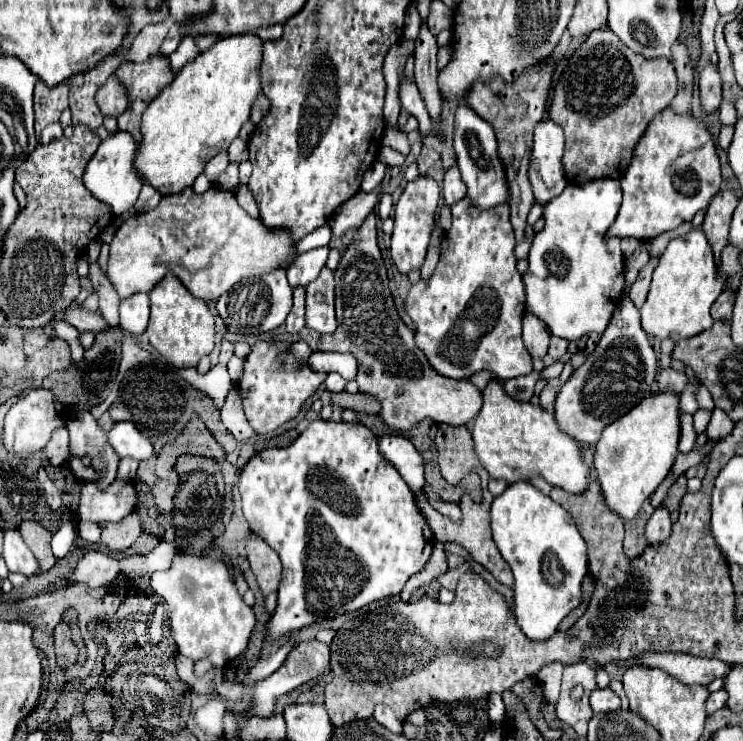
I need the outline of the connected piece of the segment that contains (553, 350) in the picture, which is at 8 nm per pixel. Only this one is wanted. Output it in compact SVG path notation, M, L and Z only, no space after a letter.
M553 336L553 338L551 338L551 344L549 344L549 356L551 356L555 362L559 362L559 360L567 354L567 346L569 346L567 340Z

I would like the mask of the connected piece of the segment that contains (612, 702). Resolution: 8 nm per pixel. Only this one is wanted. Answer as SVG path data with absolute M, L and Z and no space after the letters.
M611 688L593 690L589 700L591 700L591 708L595 712L615 712L615 710L621 708L621 700L619 700L619 696Z

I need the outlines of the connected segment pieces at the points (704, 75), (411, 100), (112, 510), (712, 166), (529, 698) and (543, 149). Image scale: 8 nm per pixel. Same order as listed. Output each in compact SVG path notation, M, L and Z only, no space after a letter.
M707 64L701 70L699 78L699 92L701 92L701 106L705 112L715 112L721 104L721 94L723 94L723 82L721 74L713 64Z
M405 76L401 78L401 88L399 88L399 100L401 100L401 106L413 114L419 122L419 132L423 136L429 136L431 134L431 120L429 120L429 114L427 114L427 108L425 108L425 102L415 86L415 82L407 82Z
M117 478L109 490L97 490L95 483L84 483L80 492L77 516L79 521L119 522L133 512L137 504L135 482L129 478Z
M665 108L647 126L621 178L623 204L613 224L613 236L651 240L663 232L671 232L689 222L699 210L705 210L719 192L719 186L719 156L705 122Z
M527 678L527 680L523 680L523 682L517 682L511 690L513 690L513 692L523 700L523 704L527 706L527 712L529 712L533 724L535 724L535 718L537 718L537 720L543 718L543 714L541 714L541 710L539 710L541 704L543 704L543 692L541 692L539 684L535 682L535 678Z
M543 120L535 126L535 144L533 144L533 158L529 166L529 180L533 186L535 200L539 204L547 204L555 196L559 196L565 186L567 178L563 172L563 130L551 122Z

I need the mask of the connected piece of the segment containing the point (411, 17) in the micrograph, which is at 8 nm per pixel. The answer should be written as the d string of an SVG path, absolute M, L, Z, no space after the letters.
M411 4L411 8L407 10L407 18L405 18L405 38L409 38L409 40L417 40L417 36L419 36L419 28L421 28L421 18L419 18L415 6Z

